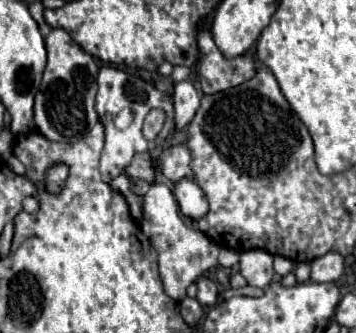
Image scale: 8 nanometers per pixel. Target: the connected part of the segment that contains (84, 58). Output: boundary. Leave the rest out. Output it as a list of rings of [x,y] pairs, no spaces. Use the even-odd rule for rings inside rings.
[[[51,29],[51,33],[45,37],[45,49],[47,67],[43,83],[35,95],[33,123],[37,131],[51,141],[75,143],[99,121],[99,115],[93,109],[97,93],[97,61],[85,53],[65,29]]]

